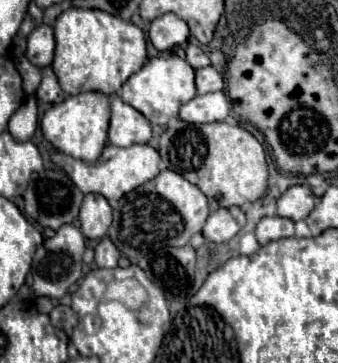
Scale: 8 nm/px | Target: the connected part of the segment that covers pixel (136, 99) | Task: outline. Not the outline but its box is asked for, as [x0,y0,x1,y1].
[122,55,194,125]

